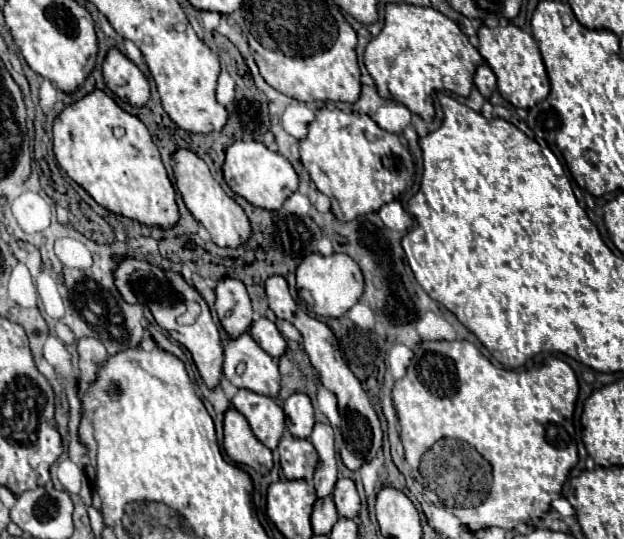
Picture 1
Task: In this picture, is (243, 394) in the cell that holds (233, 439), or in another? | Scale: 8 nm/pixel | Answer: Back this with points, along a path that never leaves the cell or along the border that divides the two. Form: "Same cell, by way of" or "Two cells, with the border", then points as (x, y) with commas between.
Two cells, with the border (231, 406), (246, 418), (252, 433), (254, 433), (254, 437), (268, 447), (268, 449), (272, 450)

